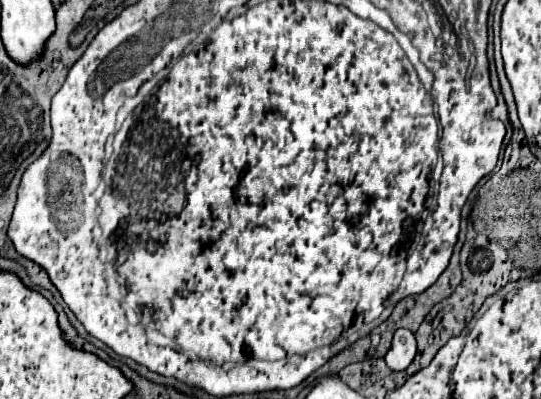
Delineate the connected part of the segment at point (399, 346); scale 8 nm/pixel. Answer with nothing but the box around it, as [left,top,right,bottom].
[385,329,417,371]

